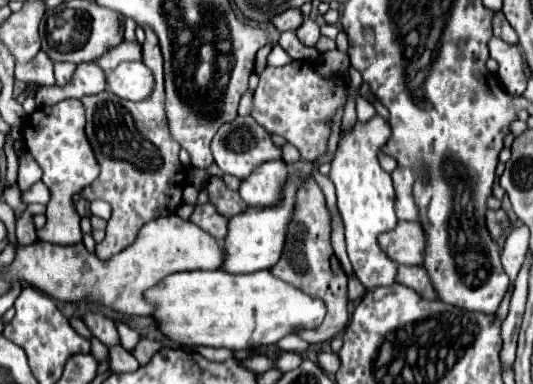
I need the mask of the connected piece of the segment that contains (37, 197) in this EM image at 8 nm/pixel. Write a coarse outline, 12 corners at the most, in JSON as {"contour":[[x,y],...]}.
{"contour":[[44,182],[32,184],[22,192],[24,202],[50,202],[50,190]]}

